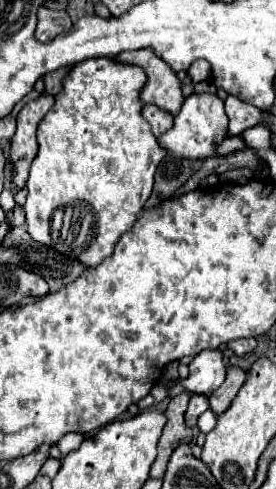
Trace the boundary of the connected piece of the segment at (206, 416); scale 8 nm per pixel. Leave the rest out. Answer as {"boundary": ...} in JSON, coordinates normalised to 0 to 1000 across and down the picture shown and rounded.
{"boundary":[[[750,838],[750,843],[736,843],[736,847],[721,851],[714,875],[721,875],[721,883],[757,888],[757,883],[779,875],[779,867],[786,867],[786,851],[779,851],[764,838]]]}

